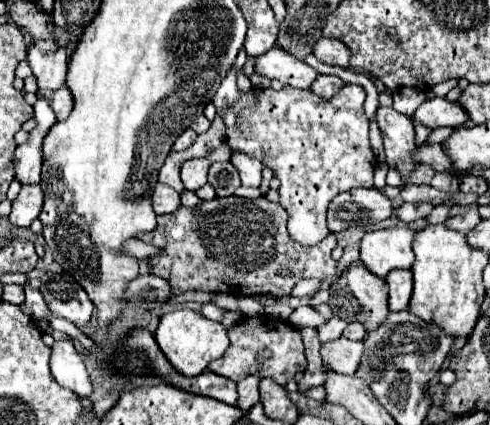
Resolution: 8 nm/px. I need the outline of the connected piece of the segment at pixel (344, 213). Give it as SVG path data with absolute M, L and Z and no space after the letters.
M353 188L339 194L327 212L329 230L341 232L353 226L369 228L393 214L393 206L377 188Z

